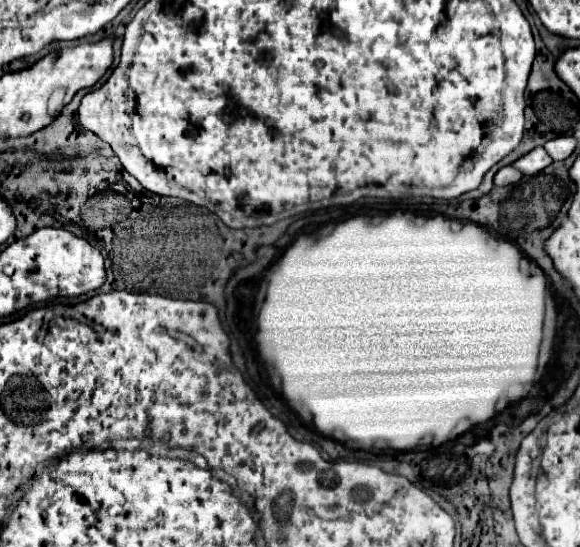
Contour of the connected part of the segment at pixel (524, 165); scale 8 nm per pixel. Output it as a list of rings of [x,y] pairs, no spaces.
[[[536,147],[536,149],[532,149],[528,155],[520,157],[520,159],[514,163],[514,167],[518,167],[518,169],[520,169],[522,173],[526,173],[526,175],[536,175],[536,173],[540,173],[542,169],[546,169],[550,163],[552,163],[552,157],[546,153],[546,149],[544,149],[544,147]]]

